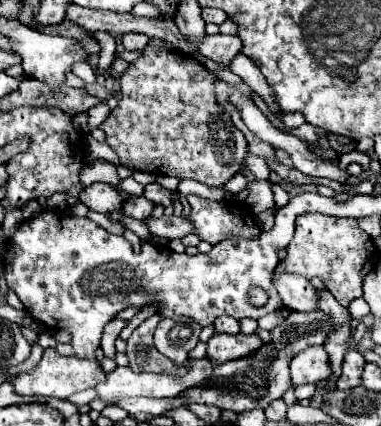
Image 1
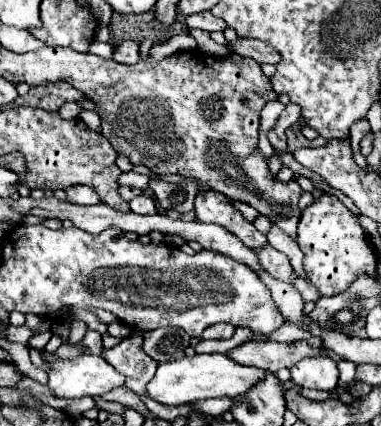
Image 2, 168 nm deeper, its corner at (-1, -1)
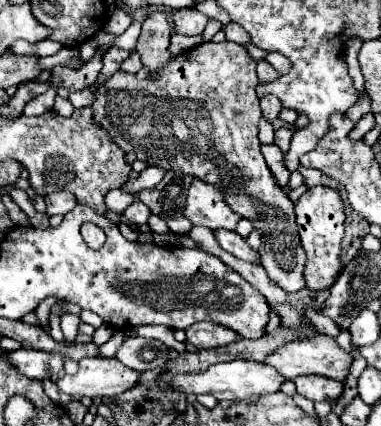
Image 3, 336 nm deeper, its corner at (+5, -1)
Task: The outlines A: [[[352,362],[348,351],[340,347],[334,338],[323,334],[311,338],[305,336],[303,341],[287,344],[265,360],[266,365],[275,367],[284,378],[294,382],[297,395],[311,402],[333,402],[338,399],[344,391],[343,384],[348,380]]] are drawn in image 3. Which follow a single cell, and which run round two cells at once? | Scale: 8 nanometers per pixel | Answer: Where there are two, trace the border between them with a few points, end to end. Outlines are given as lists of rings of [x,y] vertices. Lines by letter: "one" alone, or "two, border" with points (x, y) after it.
A: two, border (291, 379), (299, 375), (316, 374), (338, 380), (342, 384)

